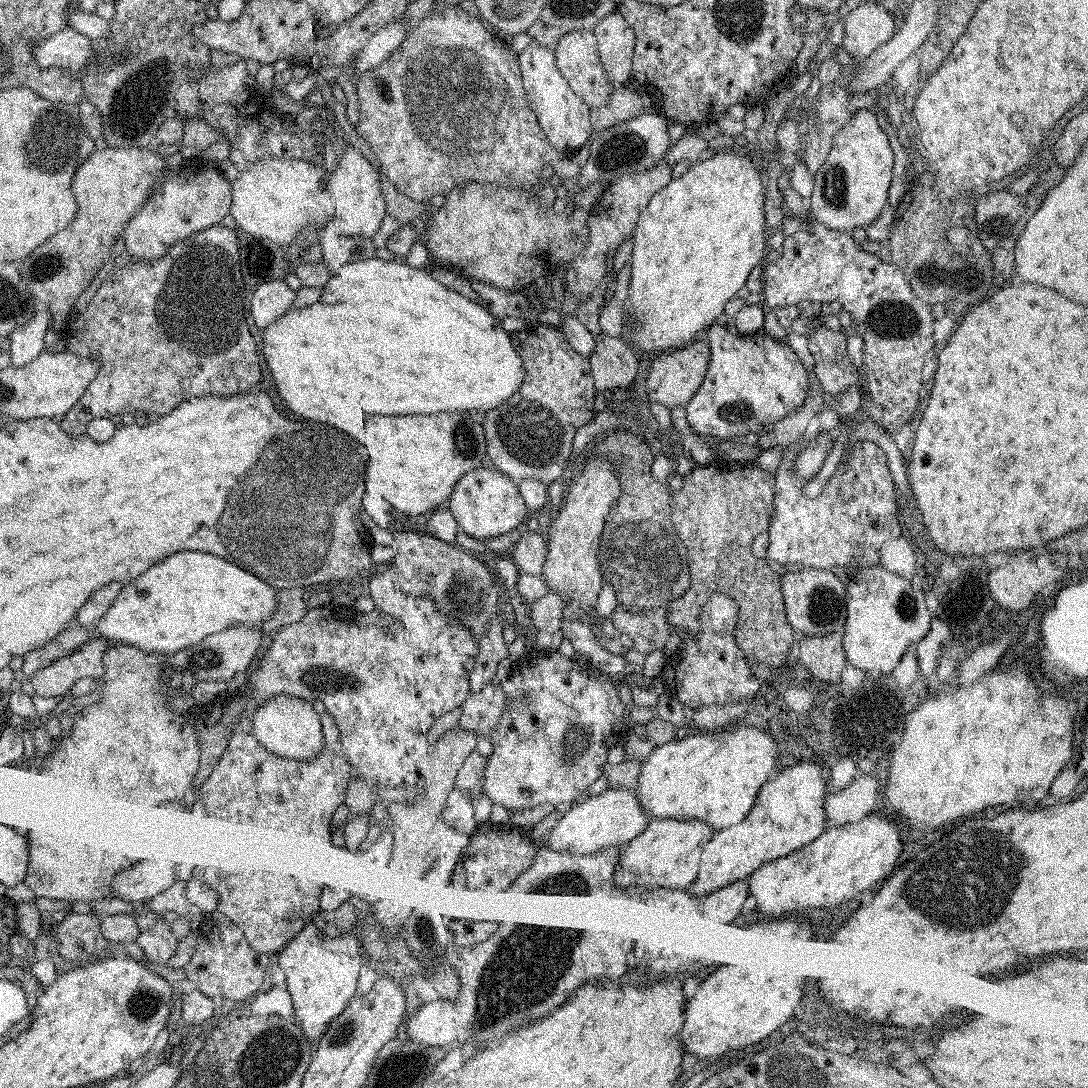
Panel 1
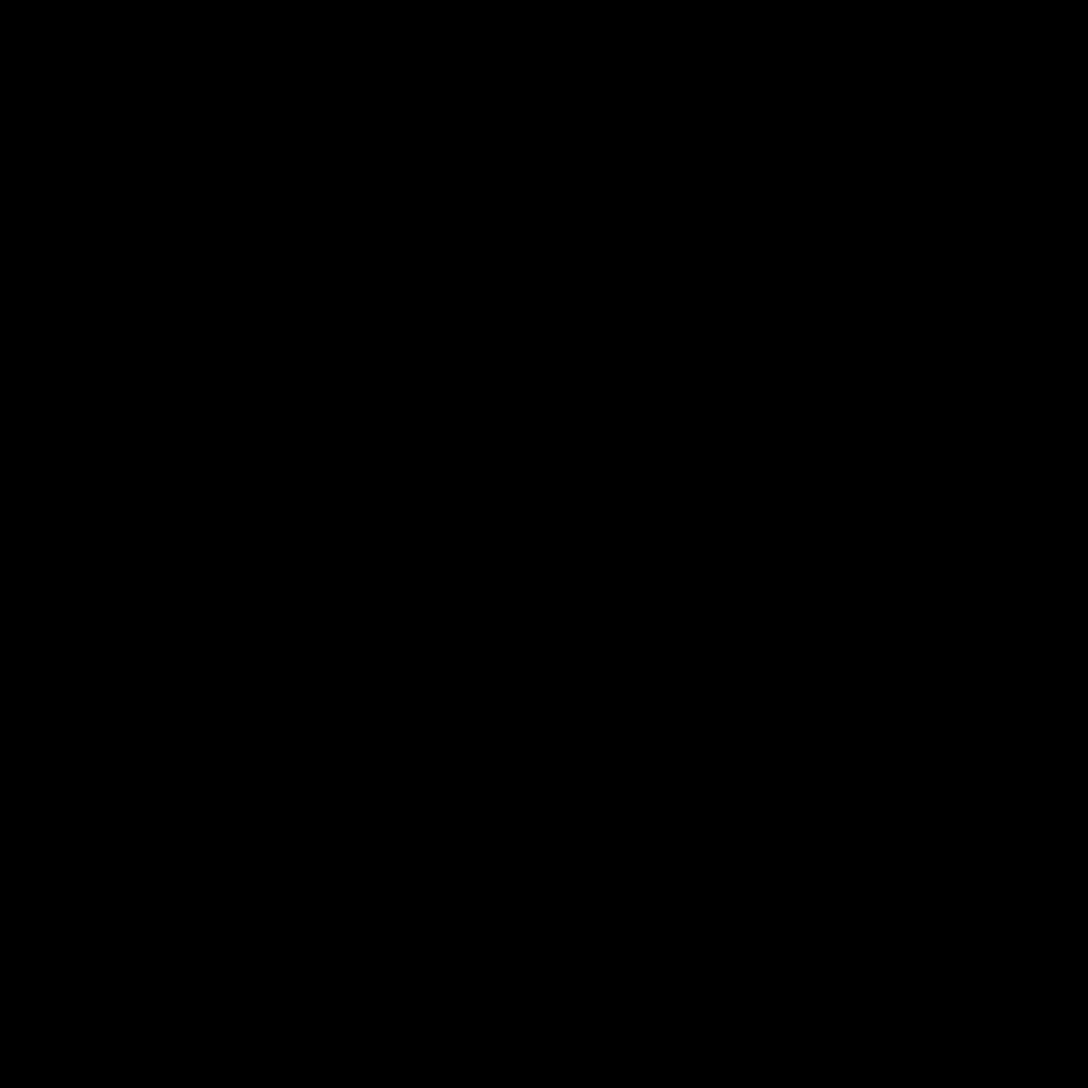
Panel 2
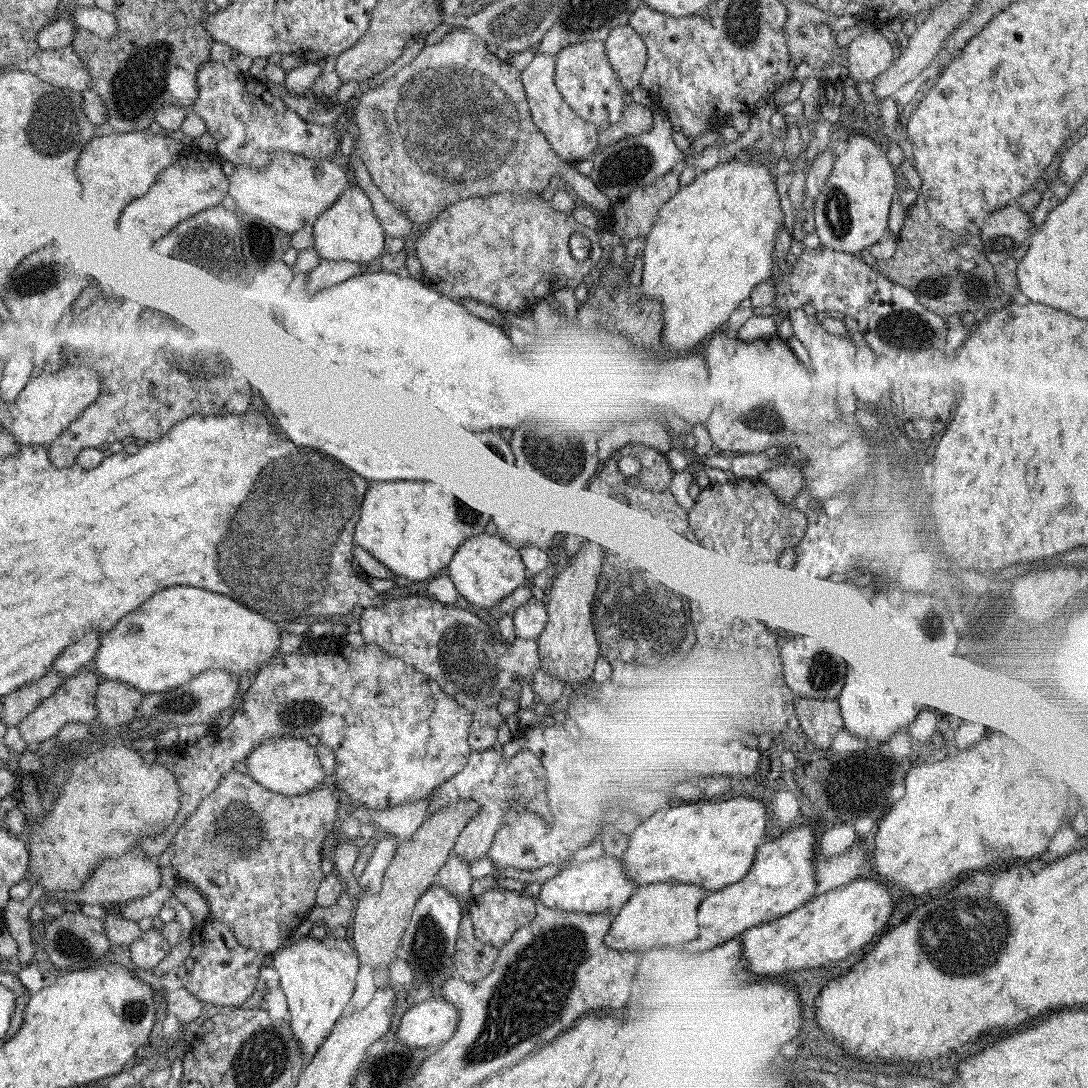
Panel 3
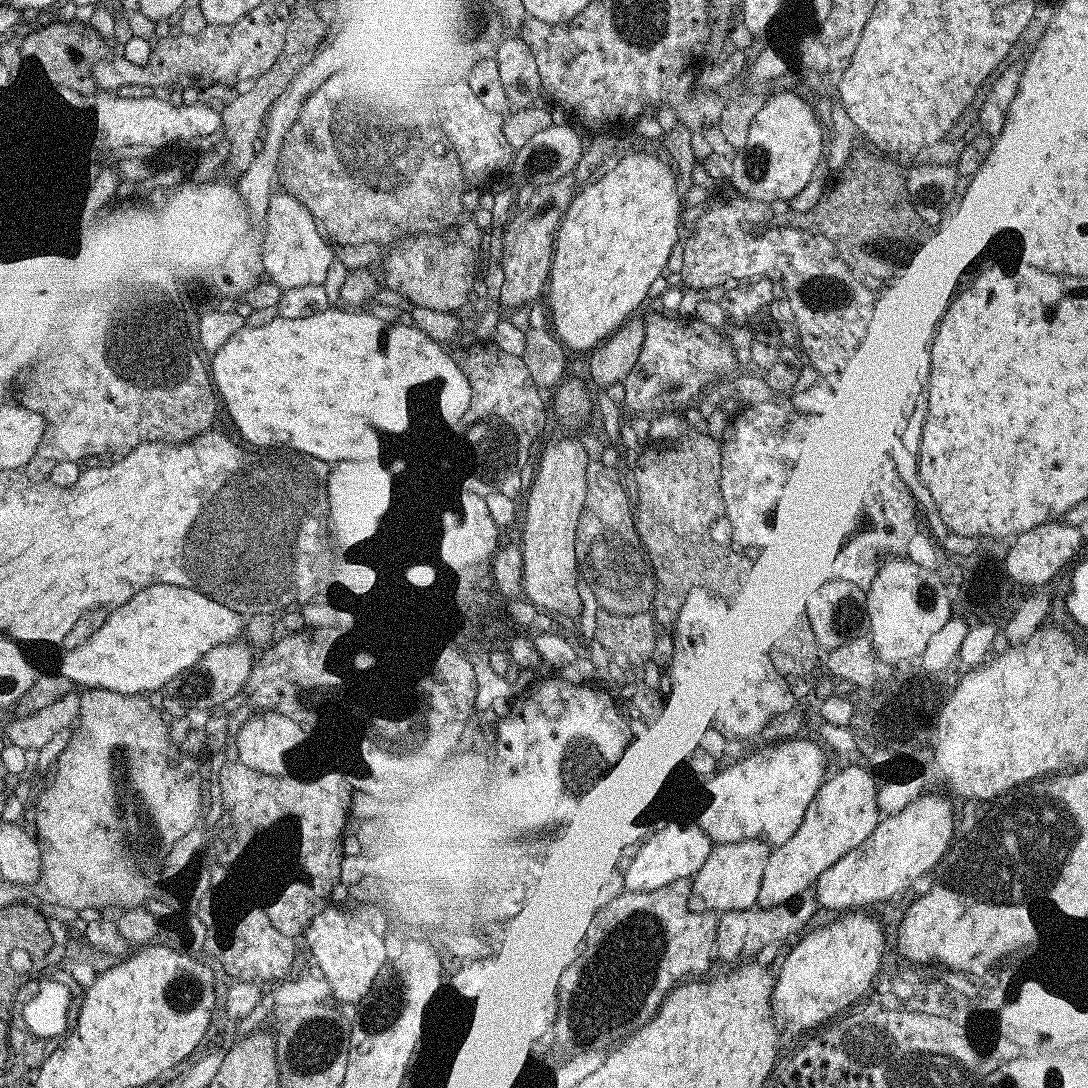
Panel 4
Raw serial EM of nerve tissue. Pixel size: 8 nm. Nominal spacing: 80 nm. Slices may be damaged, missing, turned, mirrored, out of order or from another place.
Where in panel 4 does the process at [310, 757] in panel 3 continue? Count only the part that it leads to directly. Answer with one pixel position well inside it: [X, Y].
[273, 744]

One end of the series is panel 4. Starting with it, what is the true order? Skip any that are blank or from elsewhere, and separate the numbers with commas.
4, 1, 3

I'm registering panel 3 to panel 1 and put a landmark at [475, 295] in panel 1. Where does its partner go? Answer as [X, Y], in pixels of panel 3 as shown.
[477, 307]

